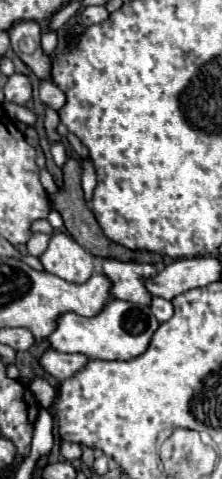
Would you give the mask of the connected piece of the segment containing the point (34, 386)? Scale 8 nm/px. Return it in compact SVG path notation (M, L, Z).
M36 379L34 383L30 383L30 391L34 393L34 397L38 399L38 403L40 403L44 409L48 409L48 407L52 405L54 395L56 395L54 387L52 387L48 381L44 381L44 379Z

